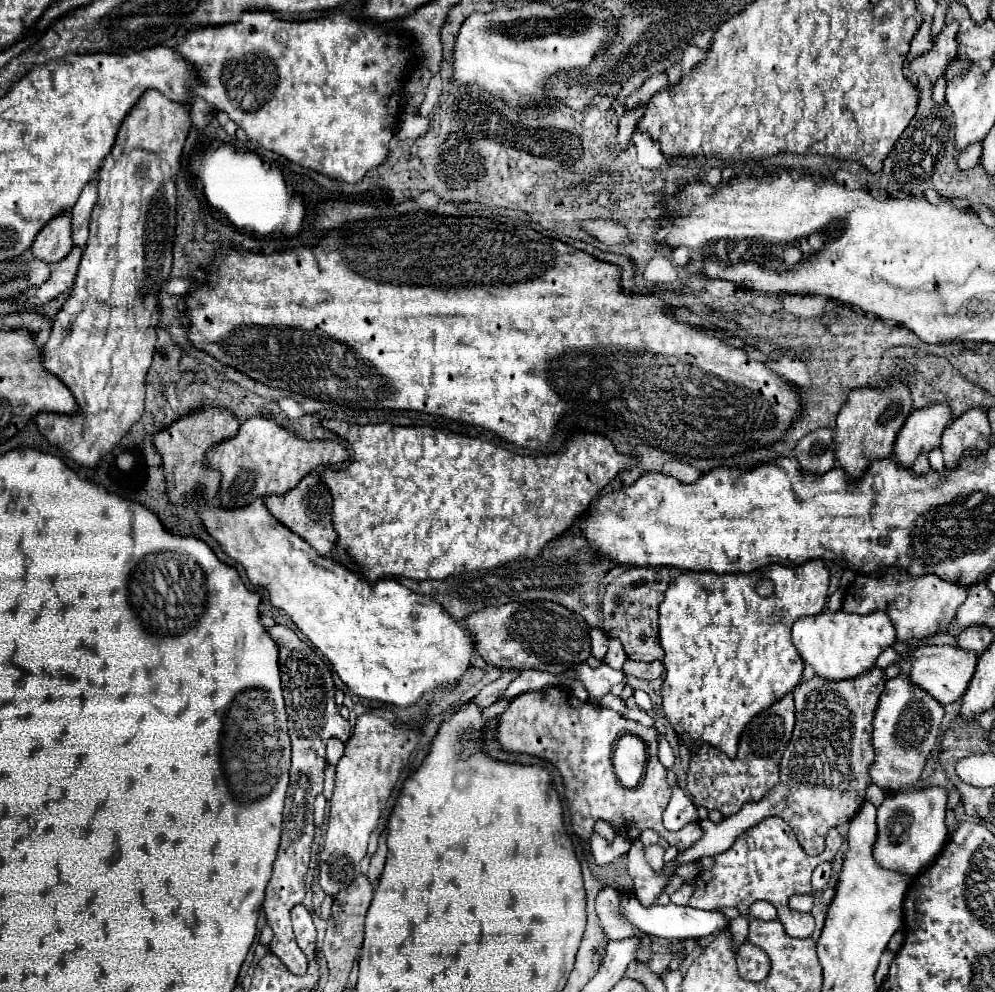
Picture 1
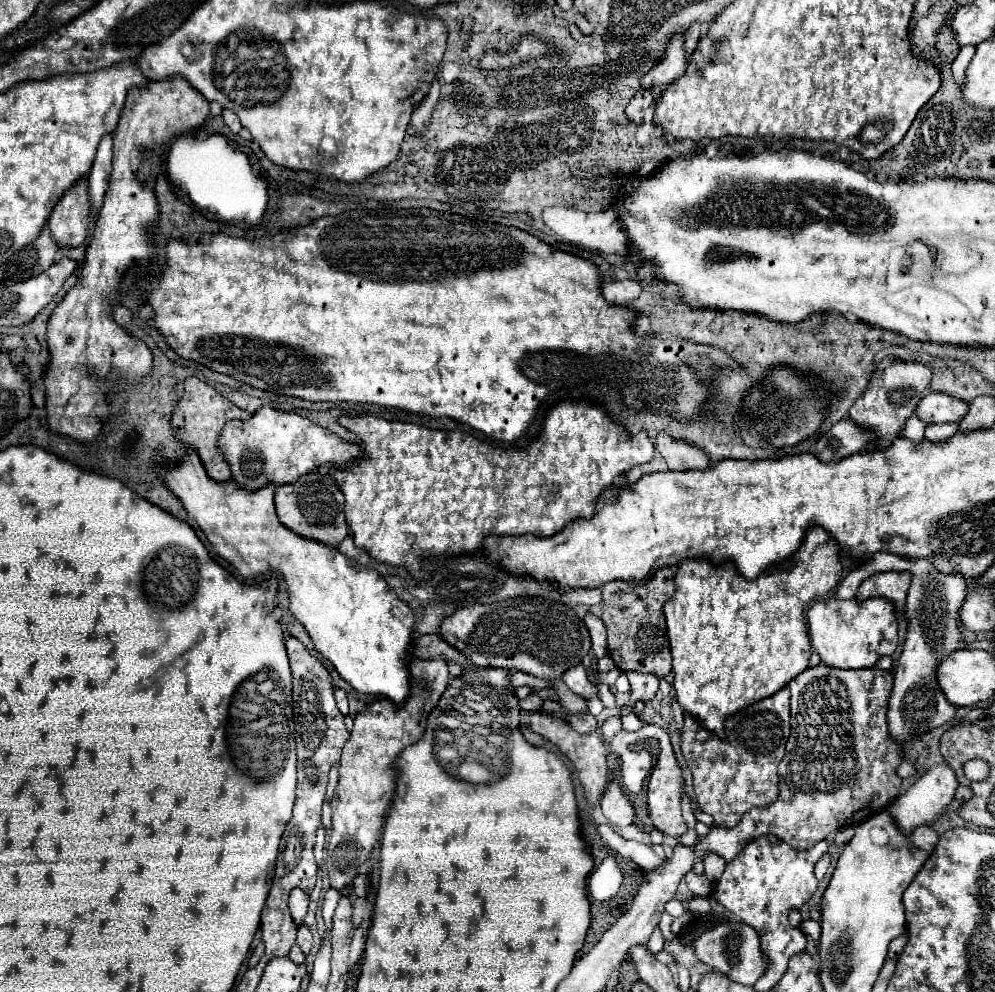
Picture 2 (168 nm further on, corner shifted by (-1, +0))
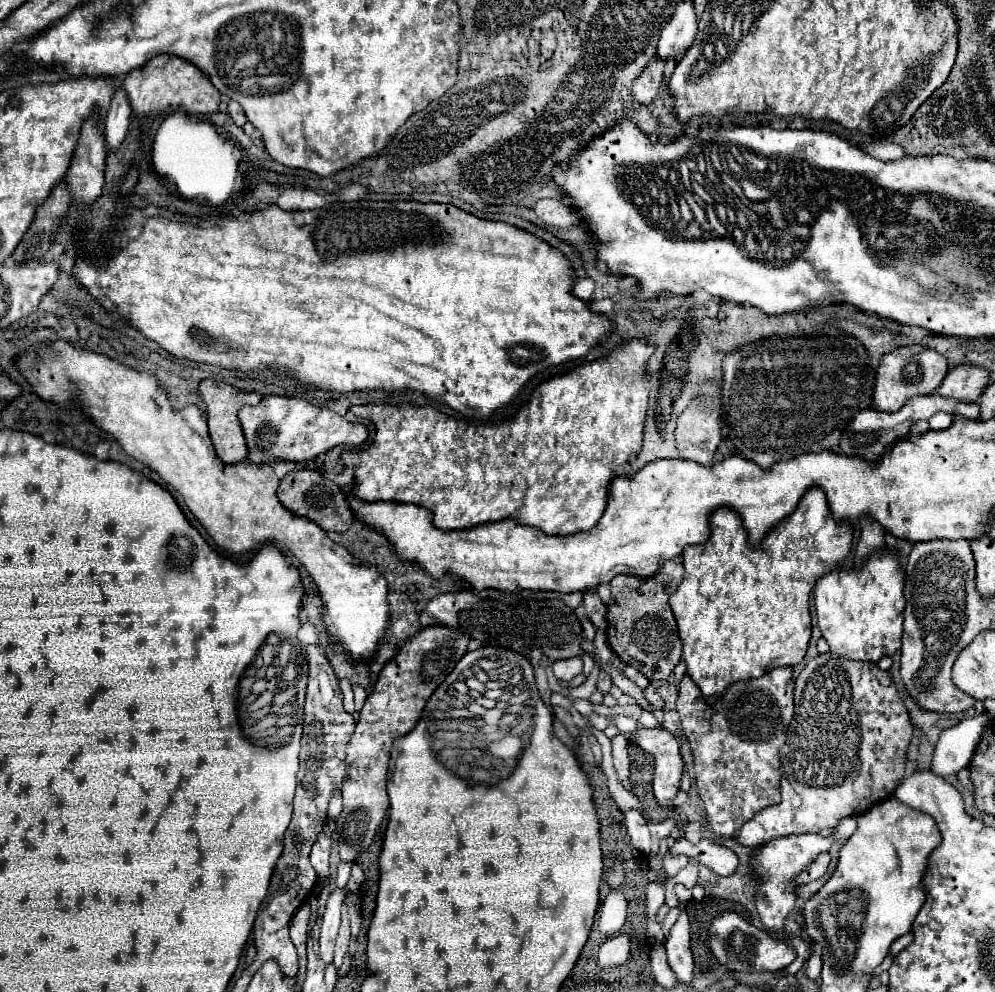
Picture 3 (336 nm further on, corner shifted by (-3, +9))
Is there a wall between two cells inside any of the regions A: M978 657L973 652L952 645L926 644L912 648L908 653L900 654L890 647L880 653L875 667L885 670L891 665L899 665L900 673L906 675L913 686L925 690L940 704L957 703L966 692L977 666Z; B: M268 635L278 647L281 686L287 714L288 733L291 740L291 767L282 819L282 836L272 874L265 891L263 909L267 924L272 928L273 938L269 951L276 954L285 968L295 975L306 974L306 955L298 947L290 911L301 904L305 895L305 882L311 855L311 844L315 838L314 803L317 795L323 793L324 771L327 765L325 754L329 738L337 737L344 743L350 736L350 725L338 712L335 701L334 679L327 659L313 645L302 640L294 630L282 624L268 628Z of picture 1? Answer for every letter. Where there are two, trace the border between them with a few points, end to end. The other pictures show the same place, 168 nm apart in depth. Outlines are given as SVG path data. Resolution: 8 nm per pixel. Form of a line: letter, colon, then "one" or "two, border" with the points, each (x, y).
A: one
B: one

